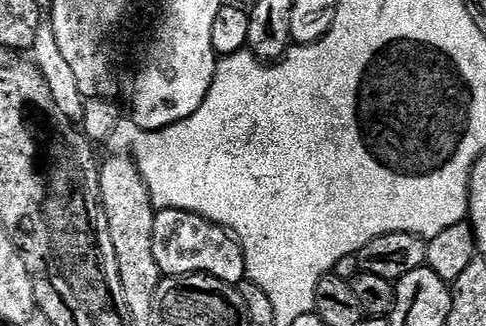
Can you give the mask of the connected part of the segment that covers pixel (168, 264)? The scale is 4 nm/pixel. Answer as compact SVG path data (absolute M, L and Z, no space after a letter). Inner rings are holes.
M160 210L156 213L153 220L153 260L157 260L160 275L169 278L180 278L186 274L208 274L232 288L238 287L247 278L245 256L239 239L224 226L218 226L188 210Z

